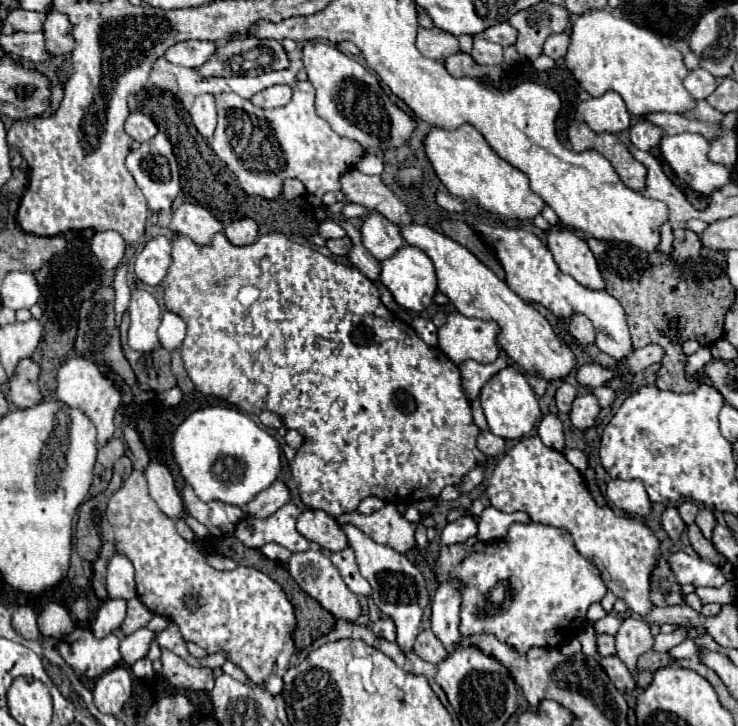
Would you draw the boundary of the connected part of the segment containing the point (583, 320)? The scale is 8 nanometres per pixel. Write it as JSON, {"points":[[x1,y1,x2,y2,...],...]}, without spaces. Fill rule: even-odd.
{"points":[[574,314,568,322,568,332,578,340,578,342,588,342,594,344,594,328,592,322,584,314]]}

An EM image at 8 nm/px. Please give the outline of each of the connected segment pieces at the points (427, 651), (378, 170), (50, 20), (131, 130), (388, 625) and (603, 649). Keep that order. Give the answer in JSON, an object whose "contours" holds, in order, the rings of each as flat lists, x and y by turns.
{"contours":[[[422,630,414,642,414,652,432,664,440,664,448,658,448,650,442,646,442,642,438,642,438,638,434,636,432,630]],[[366,154,357,164,356,170,368,176,380,176,384,170,383,162,377,156]],[[52,12,44,22,46,52,52,56,70,54,74,50,74,38,70,36,70,22,64,14]],[[132,112,126,120,126,132,136,140,136,142,146,142,150,138,154,138,154,134,158,134,158,126,152,122,152,118,148,118,142,112]],[[380,618,378,622,374,622,372,630,374,630,374,634,378,638,386,638,390,642,396,640,396,626,394,626,394,622,390,618]],[[598,634,596,642,598,642,598,654,600,654,600,656,612,656,612,654,616,654,616,642,614,642,614,636]]]}

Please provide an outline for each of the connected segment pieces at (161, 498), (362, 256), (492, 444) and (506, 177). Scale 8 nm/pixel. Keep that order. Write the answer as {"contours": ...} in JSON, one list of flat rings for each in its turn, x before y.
{"contours":[[[150,462,150,466,146,468,146,480,148,480,148,488,150,488,150,496,156,500,158,508,170,516,170,518,182,518,198,538,206,536,206,526,202,526,196,518,192,518,190,514,184,512,184,504,182,498,174,486,174,480,168,472,168,468,160,462]],[[348,220,342,222,342,228,346,230,348,238,352,240,352,248,348,252,348,260,364,274,368,276,370,280,378,280,380,278,380,266,378,266,378,260,362,246,362,240,360,240,360,230,356,230]],[[484,430,478,436,478,448,488,456,498,456,504,452,504,438,492,434,490,430]],[[464,124,458,130,432,128,424,140,424,146,438,178,456,198,512,220,534,220,546,206,544,200,530,190,528,176,502,160,484,136,470,124]]]}

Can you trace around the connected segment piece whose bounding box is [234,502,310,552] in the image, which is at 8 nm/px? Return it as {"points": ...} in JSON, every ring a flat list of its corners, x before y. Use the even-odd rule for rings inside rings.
{"points":[[290,502,268,518,242,518,234,534,248,548,260,548,266,542,276,542,290,552,306,552,310,542,296,530,298,514,300,508]]}

